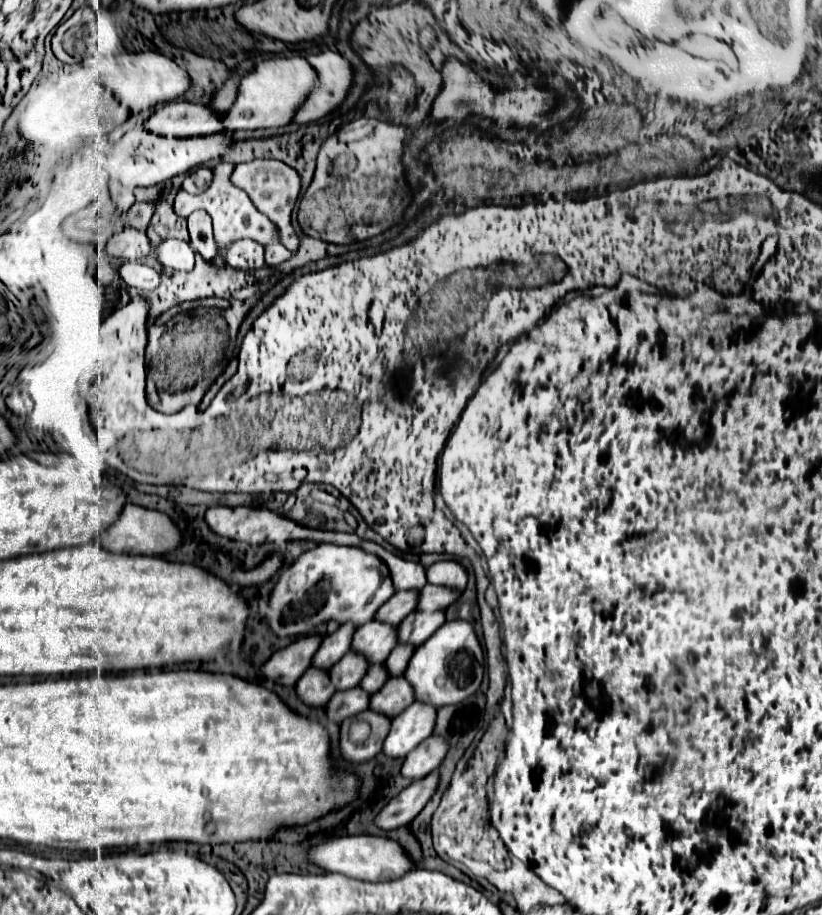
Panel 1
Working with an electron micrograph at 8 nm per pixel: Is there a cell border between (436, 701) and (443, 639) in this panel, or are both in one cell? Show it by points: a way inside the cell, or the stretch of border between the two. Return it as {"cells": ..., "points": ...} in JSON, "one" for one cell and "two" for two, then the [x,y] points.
{"cells":"one","points":[[429,687]]}

